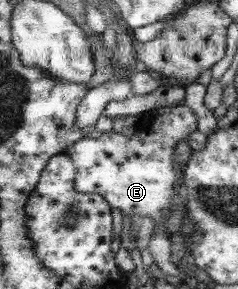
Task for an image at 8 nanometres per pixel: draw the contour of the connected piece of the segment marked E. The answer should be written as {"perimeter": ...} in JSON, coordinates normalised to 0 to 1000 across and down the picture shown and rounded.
{"perimeter":[[[765,346],[744,363],[681,370],[647,401],[647,422],[609,405],[597,436],[559,467],[445,453],[412,478],[361,471],[294,495],[273,526],[324,571],[311,609],[319,661],[420,671],[475,720],[496,720],[546,754],[639,754],[655,772],[647,813],[660,768],[676,754],[710,754],[731,651],[769,633],[773,599],[731,581],[731,509],[828,450],[828,433],[824,394]]]}

